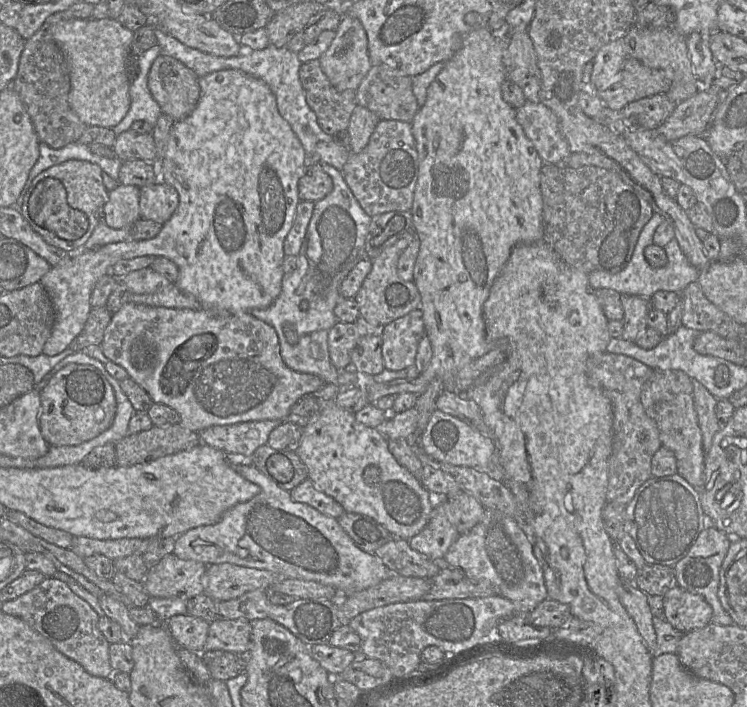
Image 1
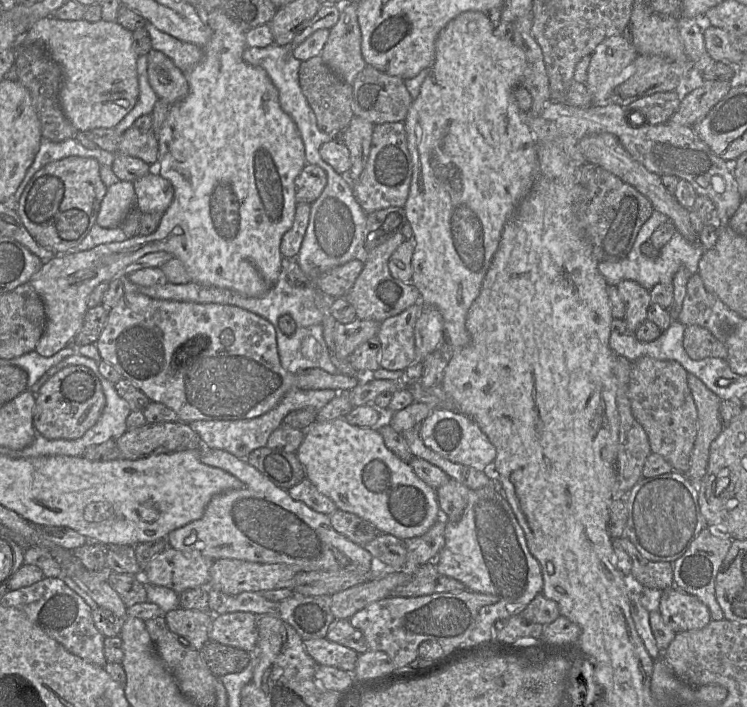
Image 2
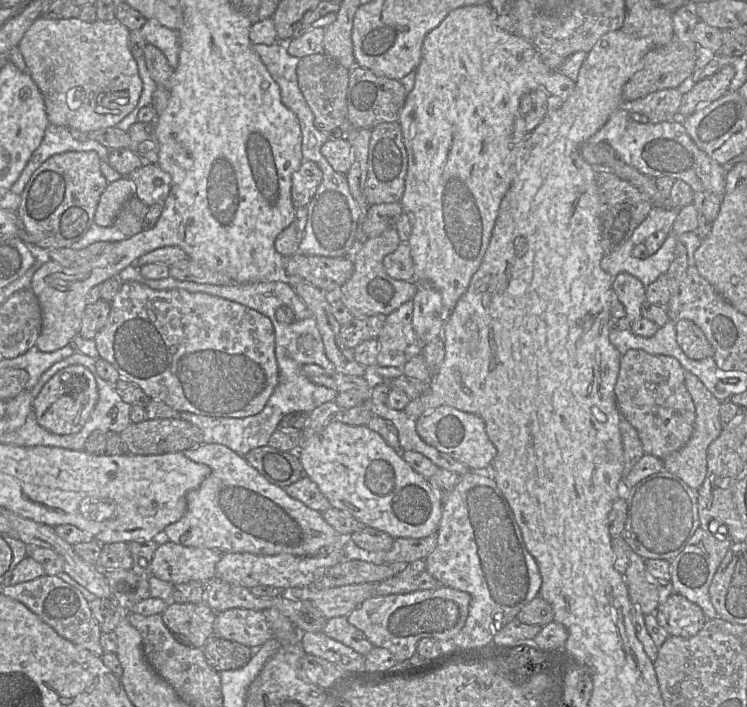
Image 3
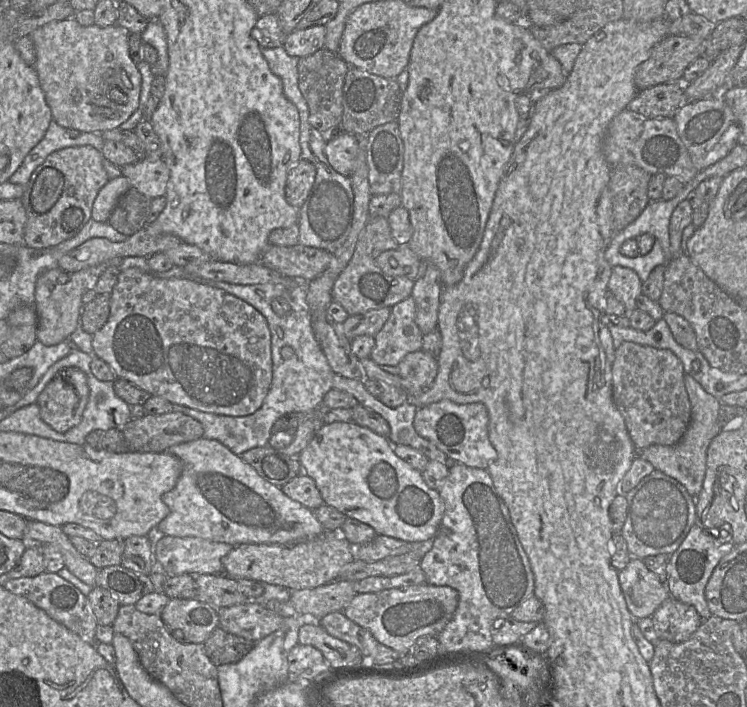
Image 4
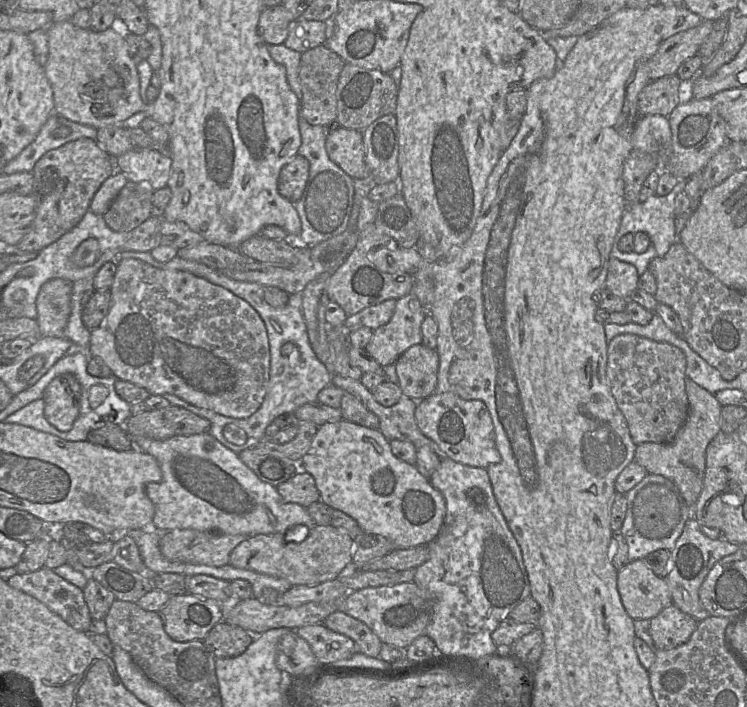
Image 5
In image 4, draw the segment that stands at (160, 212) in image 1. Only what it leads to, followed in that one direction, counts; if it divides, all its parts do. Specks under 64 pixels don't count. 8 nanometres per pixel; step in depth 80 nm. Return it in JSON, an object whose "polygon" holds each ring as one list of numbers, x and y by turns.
{"polygon":[[140,157,135,163,123,166,121,173,127,177,131,187,151,200,166,195,170,170,162,158,149,160]]}

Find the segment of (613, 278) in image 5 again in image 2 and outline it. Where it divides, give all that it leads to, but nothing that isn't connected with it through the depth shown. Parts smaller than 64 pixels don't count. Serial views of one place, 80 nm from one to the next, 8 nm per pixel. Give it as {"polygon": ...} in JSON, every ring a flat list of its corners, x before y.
{"polygon":[[623,280,616,287,625,305,623,319,628,332,634,334,637,328,647,320,647,311,652,304,649,291,633,280]]}

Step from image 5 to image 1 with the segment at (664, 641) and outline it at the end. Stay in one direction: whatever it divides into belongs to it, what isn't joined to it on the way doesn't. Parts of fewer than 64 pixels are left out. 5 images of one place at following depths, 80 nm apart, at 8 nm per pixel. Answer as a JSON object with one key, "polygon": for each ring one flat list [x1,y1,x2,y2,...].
{"polygon":[[678,585,662,597,663,617,677,630,688,633,712,623,713,609,705,598]]}

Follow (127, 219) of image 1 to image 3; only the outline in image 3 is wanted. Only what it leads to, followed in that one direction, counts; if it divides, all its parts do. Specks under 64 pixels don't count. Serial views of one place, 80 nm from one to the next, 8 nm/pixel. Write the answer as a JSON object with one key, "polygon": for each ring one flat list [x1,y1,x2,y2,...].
{"polygon":[[128,177,108,183,100,196,94,223,102,227,112,226,123,205,136,195,135,193,135,184]]}

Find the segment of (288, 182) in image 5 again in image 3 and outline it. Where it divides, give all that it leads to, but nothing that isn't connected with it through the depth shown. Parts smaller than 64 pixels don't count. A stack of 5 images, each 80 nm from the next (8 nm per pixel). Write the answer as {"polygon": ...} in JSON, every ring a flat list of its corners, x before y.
{"polygon":[[312,161,302,162,300,168,291,177,291,198,295,209,308,205,322,178,322,171,316,163]]}

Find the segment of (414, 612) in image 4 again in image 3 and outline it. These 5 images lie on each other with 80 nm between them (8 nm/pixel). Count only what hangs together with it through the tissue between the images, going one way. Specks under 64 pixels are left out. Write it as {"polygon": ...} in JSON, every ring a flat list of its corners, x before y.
{"polygon":[[441,586,435,590,368,598,346,618,364,633,373,647,387,649,400,662,416,653,417,643,423,638,451,641,465,625,470,601,471,596,467,592]]}

